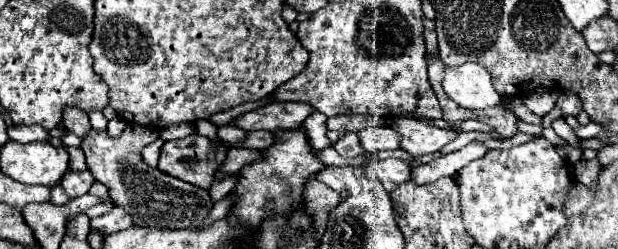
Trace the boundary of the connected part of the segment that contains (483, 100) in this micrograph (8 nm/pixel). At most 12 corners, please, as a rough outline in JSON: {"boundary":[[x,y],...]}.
{"boundary":[[471,62],[447,68],[443,90],[467,110],[501,102],[489,72]]}

